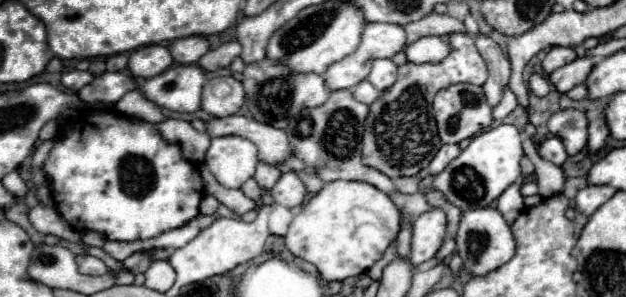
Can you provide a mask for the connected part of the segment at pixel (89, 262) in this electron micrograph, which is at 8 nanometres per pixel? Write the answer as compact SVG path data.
M80 255L76 257L76 263L78 263L80 273L86 273L86 275L104 275L104 271L108 271L104 261L92 255Z

